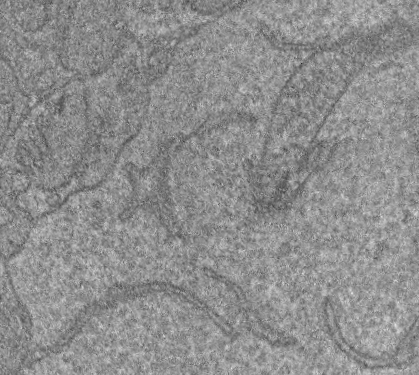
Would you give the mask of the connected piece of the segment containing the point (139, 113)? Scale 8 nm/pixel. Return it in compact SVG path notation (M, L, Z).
M126 36L121 41L116 56L105 70L82 78L85 86L88 142L74 174L83 188L93 188L104 180L124 144L138 133L147 111L150 79L143 66L142 48L131 36Z

